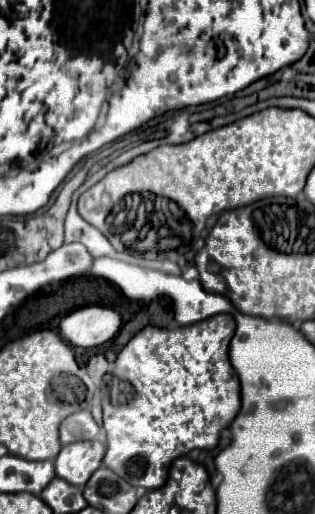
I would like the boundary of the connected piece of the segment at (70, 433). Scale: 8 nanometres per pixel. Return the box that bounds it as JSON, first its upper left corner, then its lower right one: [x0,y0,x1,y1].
[59,410,99,444]

